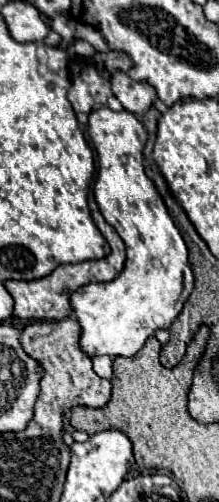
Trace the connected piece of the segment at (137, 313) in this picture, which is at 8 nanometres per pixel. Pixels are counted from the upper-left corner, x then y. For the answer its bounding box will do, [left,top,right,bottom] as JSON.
[71,106,187,358]

